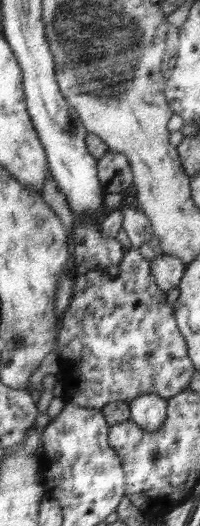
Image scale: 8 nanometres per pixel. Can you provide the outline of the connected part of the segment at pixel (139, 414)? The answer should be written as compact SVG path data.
M155 393L137 395L129 402L130 420L146 431L156 431L165 422L168 401Z

